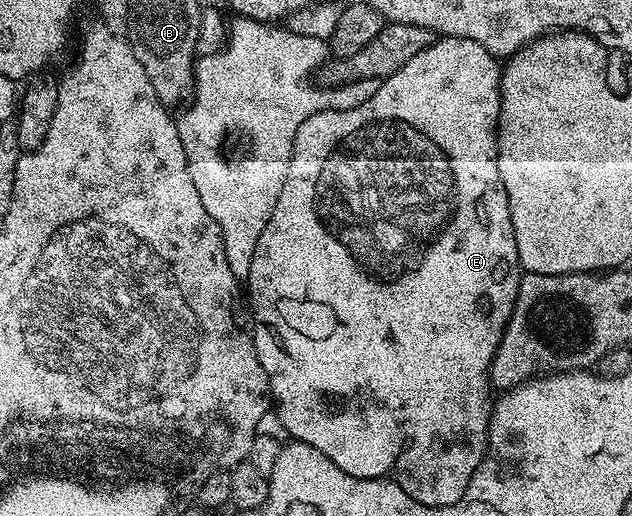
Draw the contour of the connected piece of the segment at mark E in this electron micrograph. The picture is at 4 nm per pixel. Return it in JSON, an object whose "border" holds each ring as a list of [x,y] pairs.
{"border":[[[441,37],[434,40],[431,47],[419,51],[415,59],[410,59],[406,65],[399,67],[395,75],[384,78],[374,88],[373,93],[363,103],[350,109],[328,109],[311,115],[311,119],[303,119],[299,123],[299,131],[295,131],[293,154],[289,164],[287,179],[283,179],[283,191],[279,191],[279,203],[275,203],[275,211],[271,211],[271,219],[267,219],[267,227],[263,227],[263,235],[259,235],[259,244],[255,246],[255,259],[251,259],[251,271],[247,278],[249,284],[248,308],[253,312],[254,325],[251,328],[253,346],[259,355],[259,363],[269,380],[269,392],[272,404],[279,419],[283,419],[283,427],[287,427],[290,438],[302,441],[327,455],[339,471],[347,471],[347,475],[359,479],[384,477],[394,472],[399,451],[407,443],[408,437],[421,437],[421,433],[433,433],[433,437],[441,437],[441,445],[449,449],[449,445],[469,445],[469,453],[473,453],[473,466],[480,467],[485,458],[487,438],[489,436],[489,414],[491,412],[491,382],[489,368],[493,362],[495,351],[503,339],[503,331],[513,314],[515,299],[519,291],[519,283],[523,276],[519,251],[515,243],[515,231],[511,227],[511,211],[507,203],[507,191],[503,187],[503,179],[499,179],[497,166],[497,116],[501,110],[501,71],[498,58],[492,57],[487,50],[479,47],[479,43],[471,43],[471,39],[458,37]]]}

